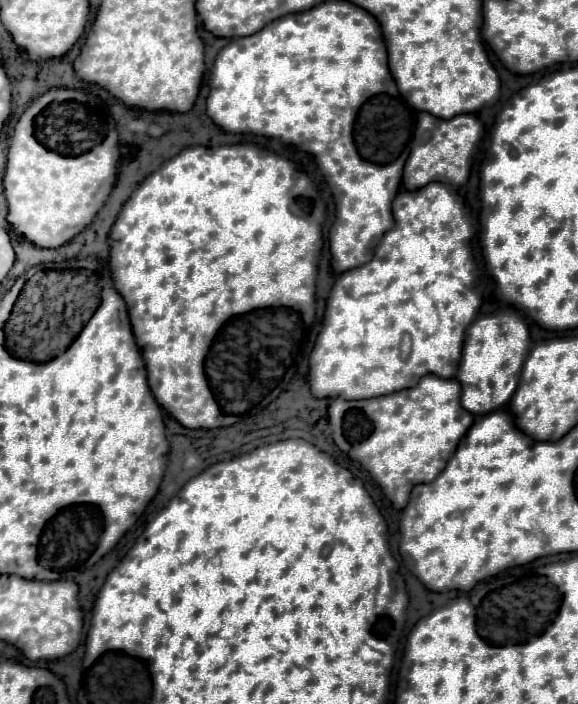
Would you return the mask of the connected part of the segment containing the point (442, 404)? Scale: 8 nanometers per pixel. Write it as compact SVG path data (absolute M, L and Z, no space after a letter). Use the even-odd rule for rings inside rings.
M423 376L417 386L409 390L401 390L395 394L369 398L369 400L343 400L335 398L329 404L329 424L335 446L347 454L351 460L359 462L371 478L381 486L387 500L397 508L405 508L409 494L415 484L431 482L447 464L451 454L455 452L459 440L465 436L469 426L473 424L473 416L459 404L461 386L455 378L443 380L439 376Z

